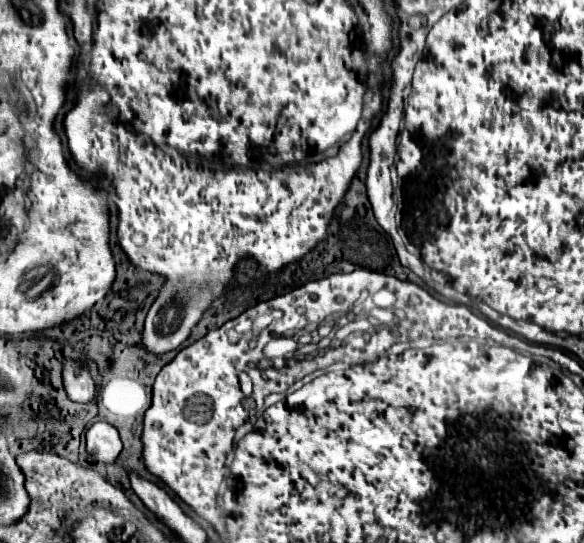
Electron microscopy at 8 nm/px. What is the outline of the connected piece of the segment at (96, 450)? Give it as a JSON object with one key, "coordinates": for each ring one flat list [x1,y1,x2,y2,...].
{"coordinates":[[94,422,86,432,86,452,92,462,112,464,122,452,118,430,108,422]]}

